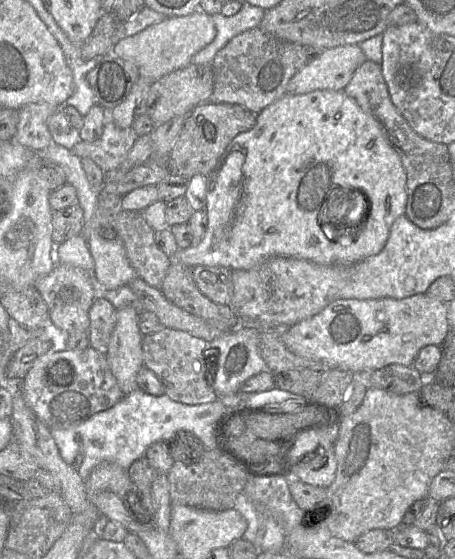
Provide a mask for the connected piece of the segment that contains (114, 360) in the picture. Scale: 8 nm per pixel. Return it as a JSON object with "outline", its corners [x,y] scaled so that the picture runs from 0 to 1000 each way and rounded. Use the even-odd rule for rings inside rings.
{"outline":[[[290,547],[257,553],[255,581],[233,628],[237,651],[273,708],[301,696],[301,671],[316,657],[312,626],[316,601],[308,594],[303,578],[308,556],[316,555]]]}

